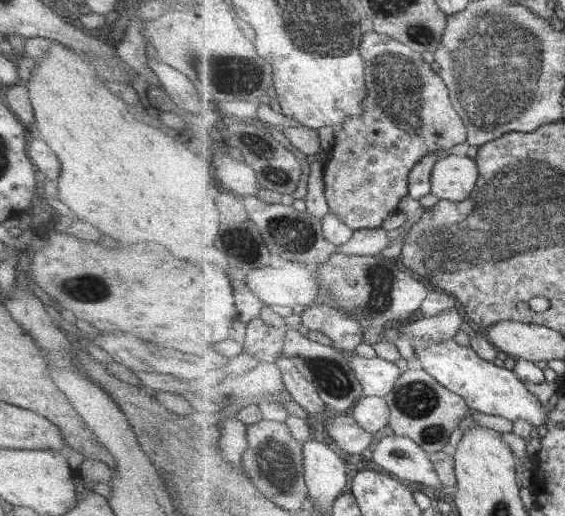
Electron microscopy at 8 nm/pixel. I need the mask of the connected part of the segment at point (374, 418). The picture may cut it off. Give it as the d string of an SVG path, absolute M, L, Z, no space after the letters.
M364 395L353 406L353 416L364 430L378 434L380 429L389 425L391 407L386 398Z

